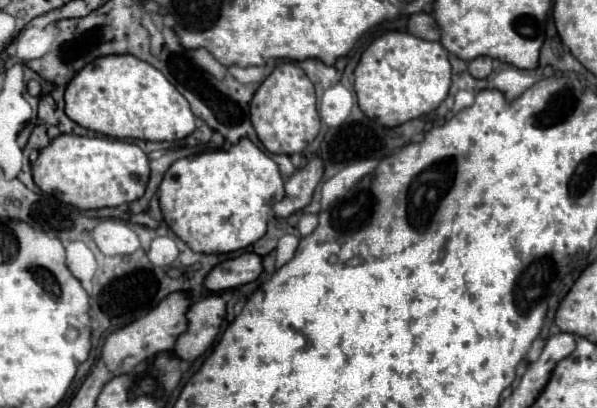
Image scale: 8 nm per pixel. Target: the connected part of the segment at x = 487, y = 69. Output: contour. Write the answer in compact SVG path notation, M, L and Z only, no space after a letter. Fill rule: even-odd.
M475 58L469 62L469 74L475 78L487 78L493 70L493 60L491 58Z

